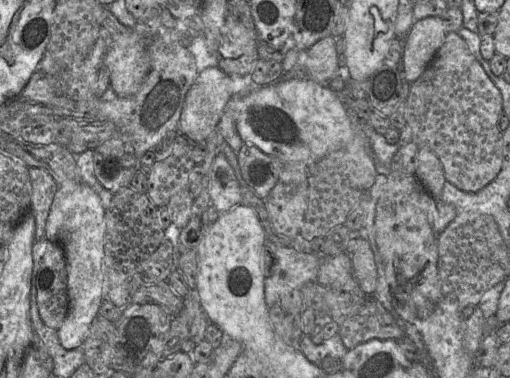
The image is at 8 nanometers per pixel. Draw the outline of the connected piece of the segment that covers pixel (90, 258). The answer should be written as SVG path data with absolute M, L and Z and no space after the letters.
M84 182L72 191L58 190L46 223L46 237L51 241L61 243L67 263L67 293L69 299L68 314L58 330L61 345L67 350L81 347L88 336L92 323L99 313L102 300L102 288L105 280L102 263L105 254L105 208L97 193Z

